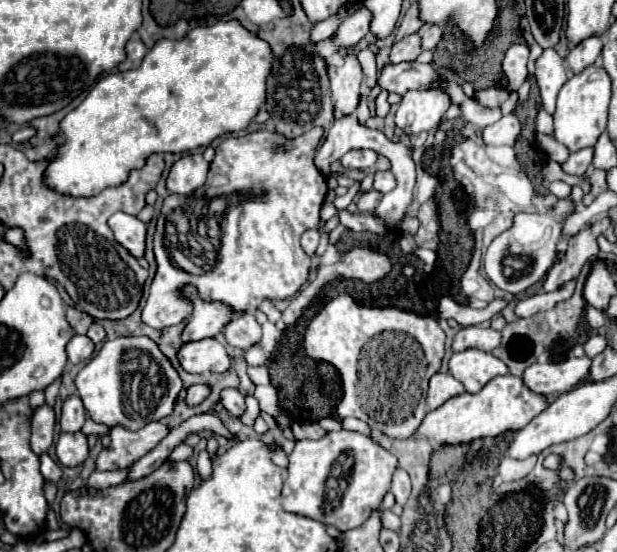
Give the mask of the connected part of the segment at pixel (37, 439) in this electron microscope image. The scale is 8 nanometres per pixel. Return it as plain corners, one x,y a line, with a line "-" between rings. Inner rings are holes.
43,403
35,409
33,423
31,423
31,449
41,455
49,449
53,441
53,427
55,427
55,411
51,405

